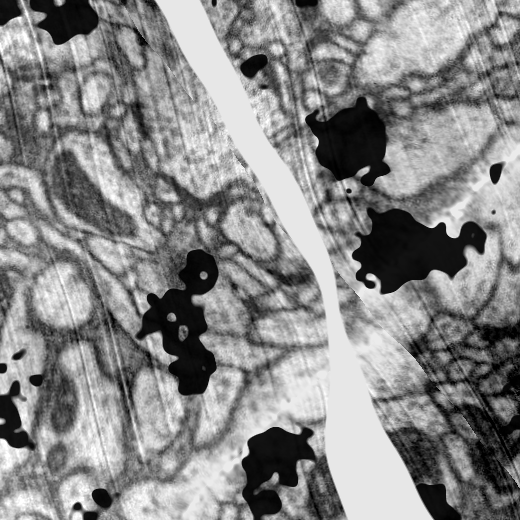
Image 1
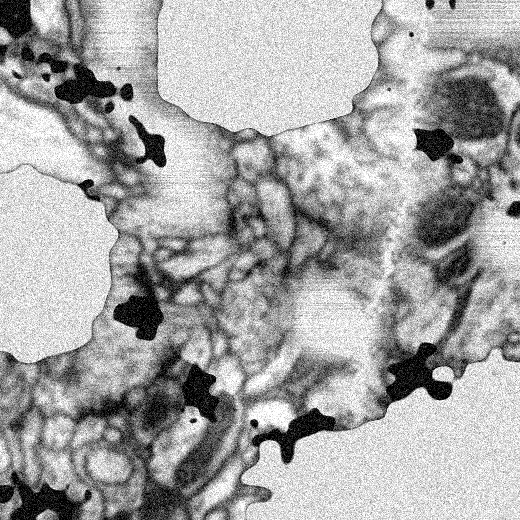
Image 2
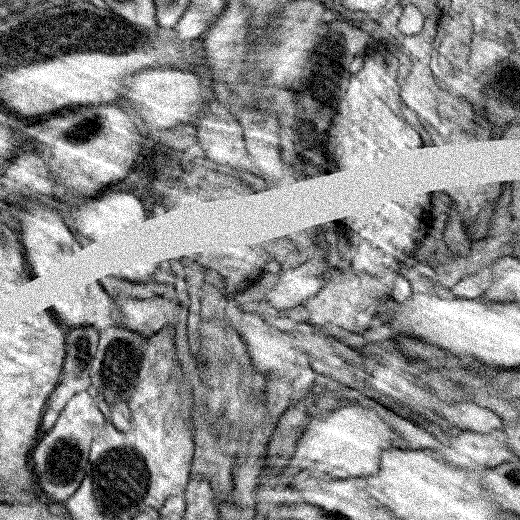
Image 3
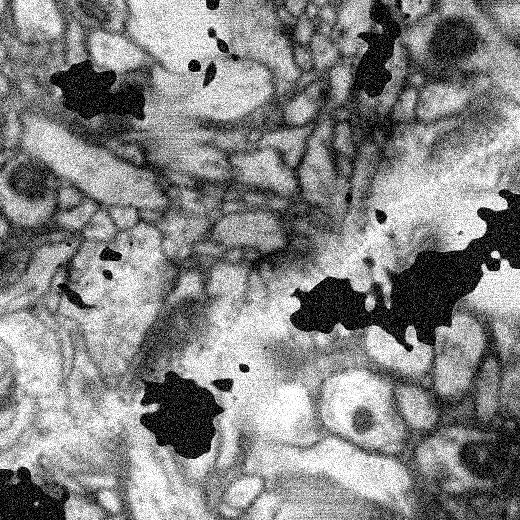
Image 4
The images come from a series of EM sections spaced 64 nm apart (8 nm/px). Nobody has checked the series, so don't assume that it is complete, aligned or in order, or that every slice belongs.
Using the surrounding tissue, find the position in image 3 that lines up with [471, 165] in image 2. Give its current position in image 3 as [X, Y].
[114, 419]

